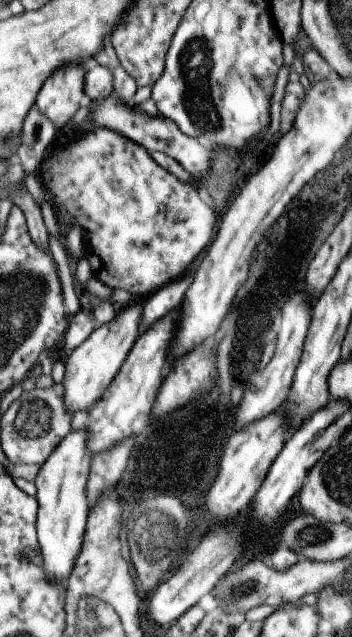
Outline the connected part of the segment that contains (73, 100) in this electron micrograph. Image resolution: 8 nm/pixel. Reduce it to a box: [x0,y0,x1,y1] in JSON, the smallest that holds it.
[36,67,84,130]

